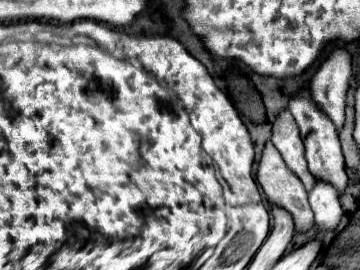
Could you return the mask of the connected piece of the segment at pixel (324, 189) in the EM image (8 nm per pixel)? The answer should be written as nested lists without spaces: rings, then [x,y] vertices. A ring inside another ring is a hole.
[[[316,179],[316,185],[308,191],[308,201],[314,211],[318,231],[334,229],[338,225],[338,189],[332,183]]]

